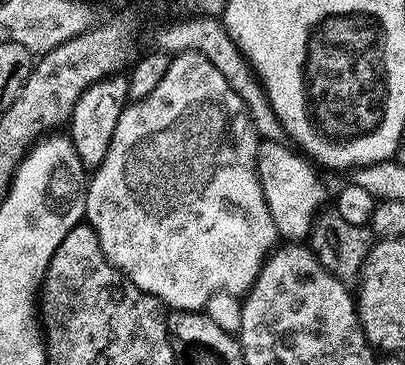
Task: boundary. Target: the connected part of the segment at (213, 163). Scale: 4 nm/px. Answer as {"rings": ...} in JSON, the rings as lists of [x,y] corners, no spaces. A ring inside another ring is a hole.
{"rings":[[[195,52],[177,53],[152,94],[123,107],[120,122],[116,122],[116,134],[112,134],[112,142],[108,146],[108,154],[104,154],[104,162],[96,170],[95,176],[98,177],[95,180],[93,177],[86,189],[85,219],[96,230],[96,238],[100,238],[100,246],[110,265],[122,271],[137,288],[161,300],[170,310],[197,312],[205,309],[208,298],[212,298],[214,292],[230,292],[237,297],[249,292],[258,271],[262,269],[263,260],[275,243],[273,240],[276,240],[274,219],[258,177],[260,137],[244,102],[236,98],[236,93],[236,90],[228,90],[224,74],[220,74],[208,58]],[[154,116],[168,116],[164,118],[168,122],[162,120],[158,124],[154,122]],[[150,130],[152,134],[158,130],[162,132],[160,152],[166,156],[160,156],[162,162],[154,162],[158,156],[152,156],[152,174],[158,176],[158,172],[162,172],[162,176],[152,178],[156,184],[152,184],[148,198],[134,196],[134,200],[130,200],[122,184],[122,152],[128,146],[132,148],[132,140],[138,136],[150,136]]]}

